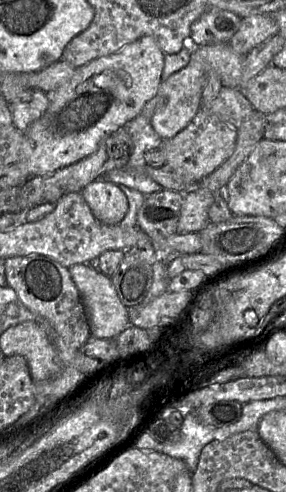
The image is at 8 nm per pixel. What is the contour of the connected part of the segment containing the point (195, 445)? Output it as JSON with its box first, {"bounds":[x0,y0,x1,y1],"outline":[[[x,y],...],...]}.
{"bounds":[155,411,227,475],"outline":[[[195,411],[184,415],[180,430],[181,439],[179,442],[175,444],[158,443],[155,451],[181,459],[185,462],[191,475],[196,470],[203,447],[214,440],[227,438],[227,435],[219,433],[219,427],[203,424],[198,419]]]}

